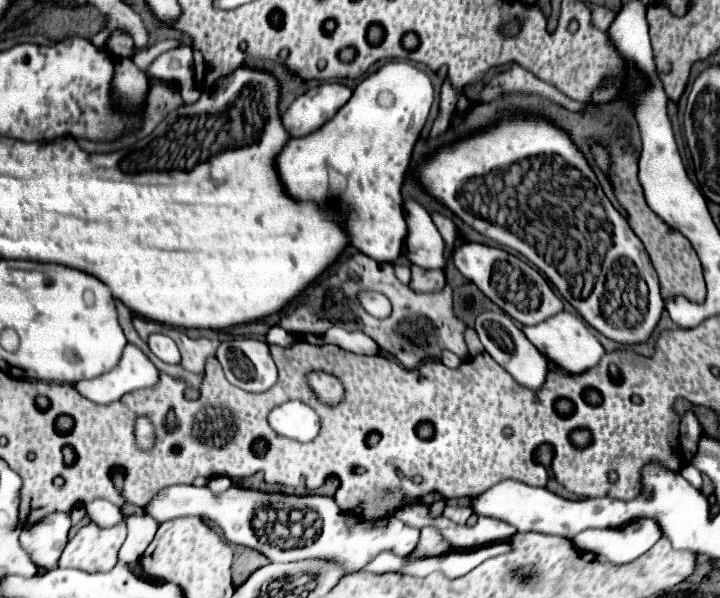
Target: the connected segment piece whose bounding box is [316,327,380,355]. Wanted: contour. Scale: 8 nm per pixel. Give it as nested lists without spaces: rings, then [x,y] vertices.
[[[330,327],[328,333],[324,333],[324,337],[316,337],[316,343],[334,343],[346,351],[352,353],[366,353],[366,355],[374,355],[380,349],[376,347],[376,343],[366,337],[362,331],[346,331],[342,327]]]

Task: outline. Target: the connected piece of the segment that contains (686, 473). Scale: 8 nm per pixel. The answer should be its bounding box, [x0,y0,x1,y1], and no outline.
[680,464,702,489]

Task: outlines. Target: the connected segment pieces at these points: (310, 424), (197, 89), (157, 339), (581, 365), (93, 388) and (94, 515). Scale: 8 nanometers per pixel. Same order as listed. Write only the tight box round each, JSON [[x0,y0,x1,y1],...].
[[268,401,320,441],[146,47,202,103],[148,333,180,365],[522,311,604,375],[76,345,158,403],[86,499,122,527]]

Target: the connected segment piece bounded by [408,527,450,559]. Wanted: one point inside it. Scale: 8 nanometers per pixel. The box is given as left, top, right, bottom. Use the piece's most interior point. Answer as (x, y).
(431, 543)

